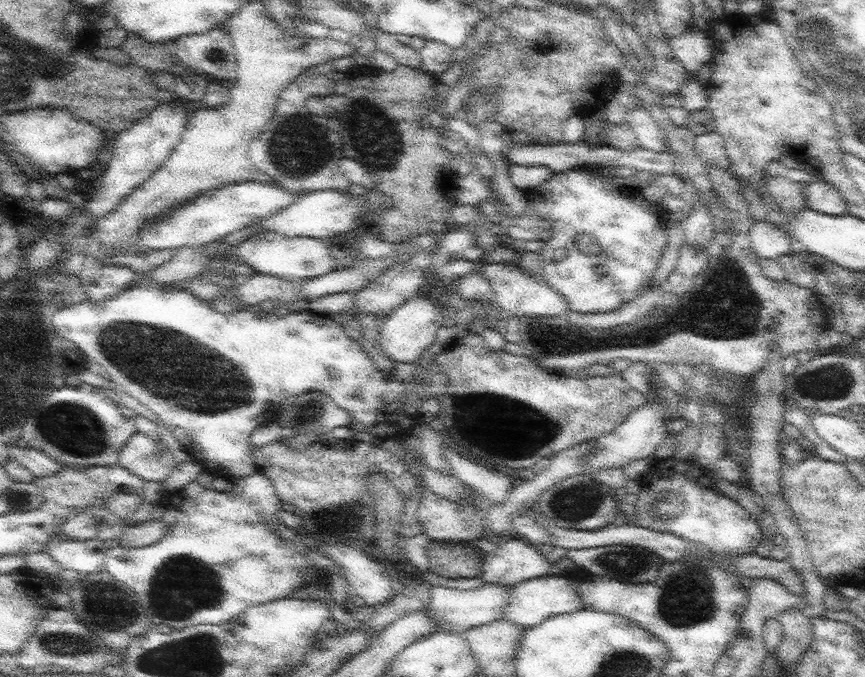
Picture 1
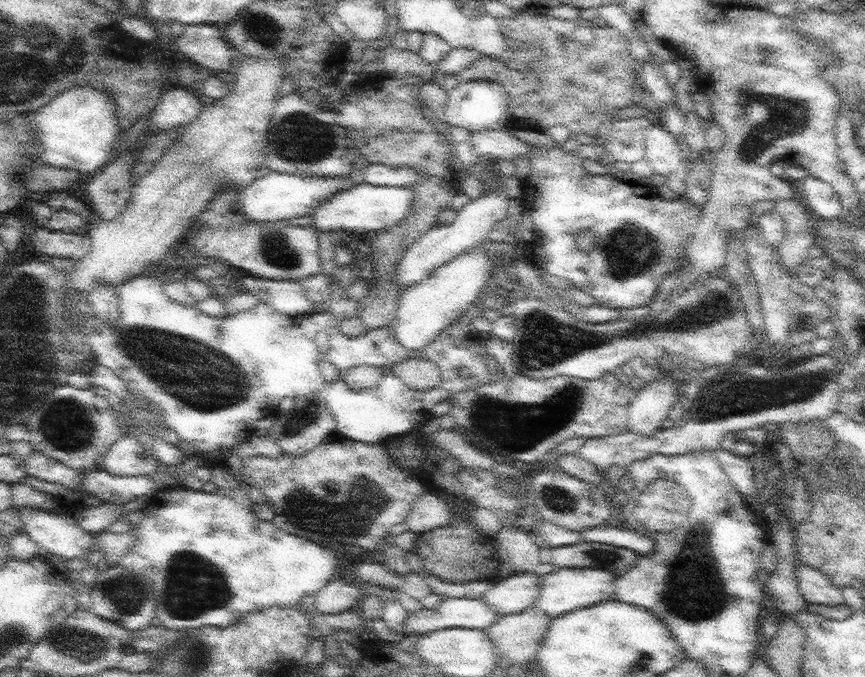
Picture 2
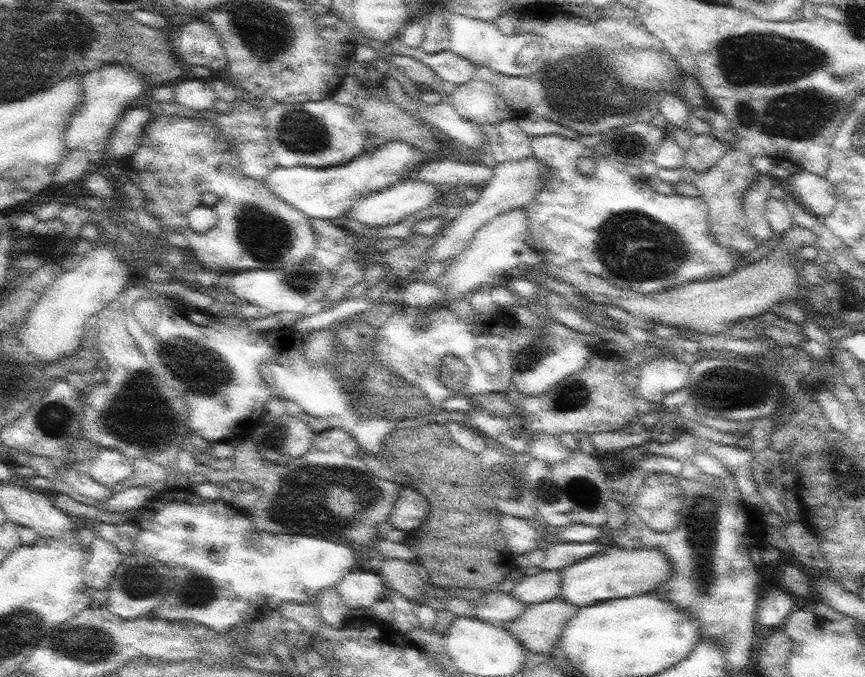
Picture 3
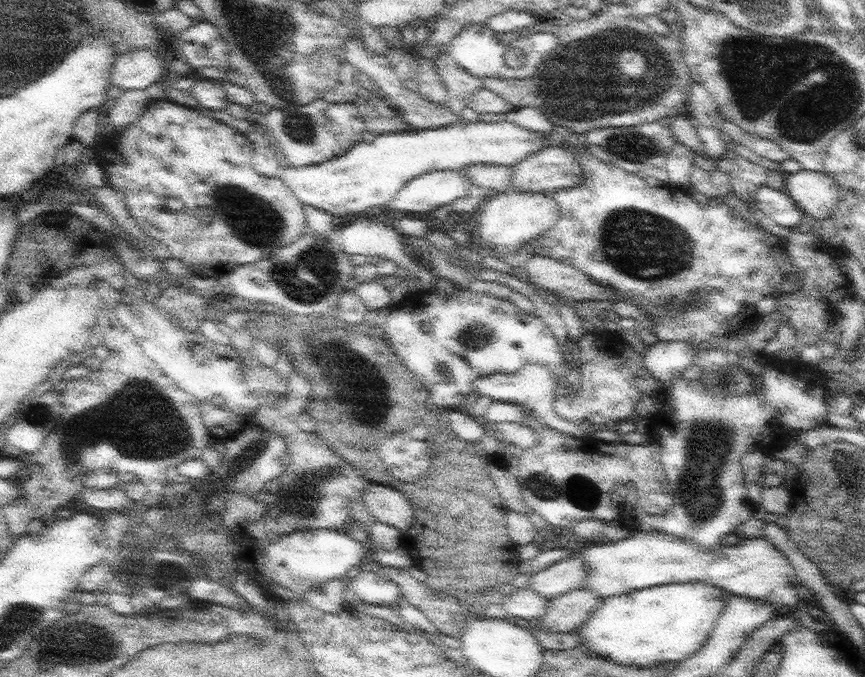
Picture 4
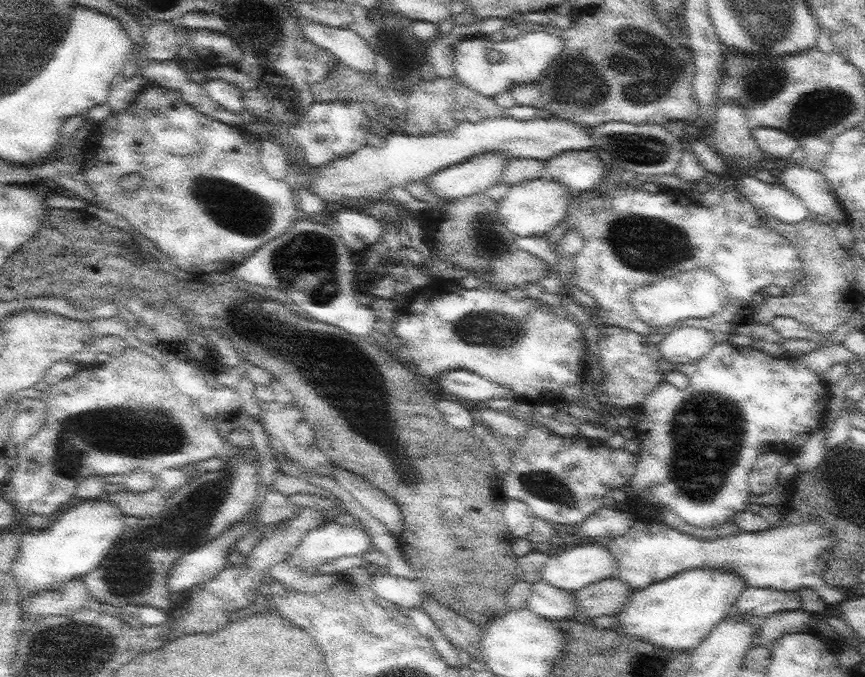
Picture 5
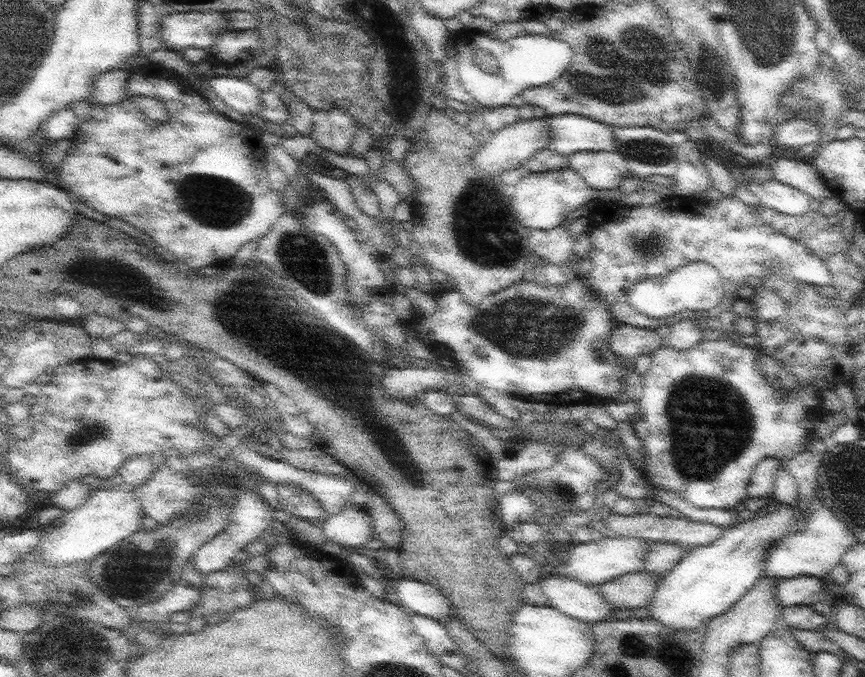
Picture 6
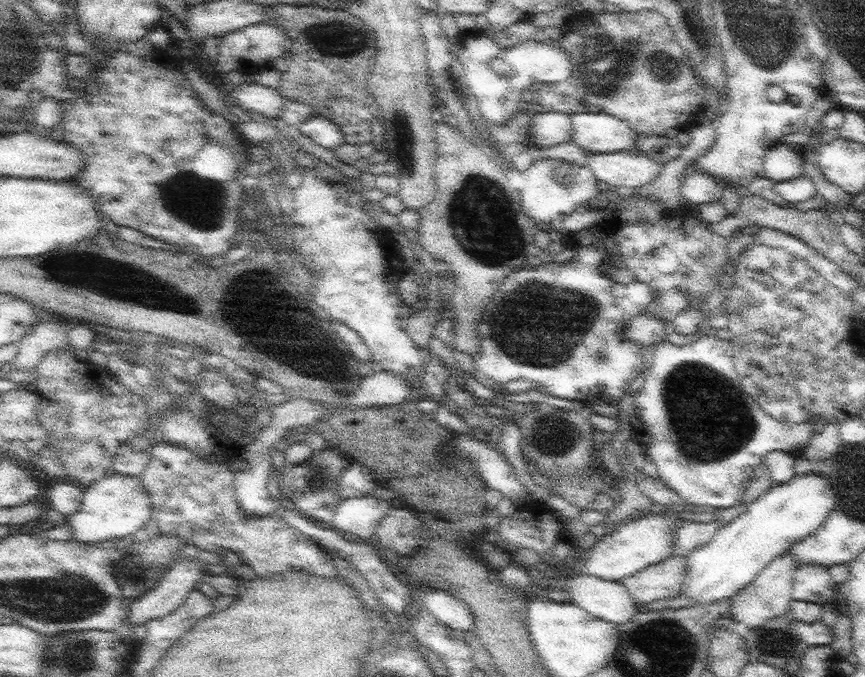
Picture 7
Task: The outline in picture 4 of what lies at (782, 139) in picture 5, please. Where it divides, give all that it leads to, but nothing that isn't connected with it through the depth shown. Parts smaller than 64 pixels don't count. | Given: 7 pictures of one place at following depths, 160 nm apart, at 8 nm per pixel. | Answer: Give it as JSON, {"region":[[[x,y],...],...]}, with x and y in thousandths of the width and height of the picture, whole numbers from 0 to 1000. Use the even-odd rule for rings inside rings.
{"region":[[[838,177],[836,180],[836,195],[843,198],[843,204],[846,204],[846,207],[850,207],[855,214],[872,223],[874,229],[881,233],[901,242],[912,233],[911,225],[909,225],[897,207],[881,204],[881,201],[869,198],[868,195],[855,189],[845,177]]]}

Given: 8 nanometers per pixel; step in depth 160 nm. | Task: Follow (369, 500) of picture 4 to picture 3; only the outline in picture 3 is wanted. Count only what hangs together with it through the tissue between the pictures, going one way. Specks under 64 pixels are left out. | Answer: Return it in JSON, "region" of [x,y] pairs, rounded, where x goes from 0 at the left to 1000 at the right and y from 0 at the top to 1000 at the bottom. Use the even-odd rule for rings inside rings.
{"region":[[[466,719],[450,759],[449,773],[455,781],[472,786],[483,780],[495,765],[495,761],[494,736],[479,719]]]}

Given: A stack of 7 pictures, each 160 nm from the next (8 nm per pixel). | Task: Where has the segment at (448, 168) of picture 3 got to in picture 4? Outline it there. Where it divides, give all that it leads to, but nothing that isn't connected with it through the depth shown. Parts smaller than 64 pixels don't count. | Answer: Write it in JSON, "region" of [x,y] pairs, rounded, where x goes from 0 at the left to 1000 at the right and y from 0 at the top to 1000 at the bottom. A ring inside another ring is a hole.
{"region":[[[547,244],[534,248],[534,257],[543,263],[546,272],[566,279],[573,285],[583,285],[590,276],[592,251],[590,247],[575,244]]]}

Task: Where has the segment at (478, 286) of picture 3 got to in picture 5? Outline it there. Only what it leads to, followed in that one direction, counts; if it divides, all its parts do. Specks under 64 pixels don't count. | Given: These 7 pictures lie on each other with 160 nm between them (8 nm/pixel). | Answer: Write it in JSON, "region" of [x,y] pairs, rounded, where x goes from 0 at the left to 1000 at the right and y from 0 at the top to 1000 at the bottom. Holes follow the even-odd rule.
{"region":[[[634,261],[601,269],[591,275],[583,294],[577,297],[576,319],[583,334],[598,350],[631,347],[654,323],[659,290],[665,287],[659,281],[659,275]]]}

